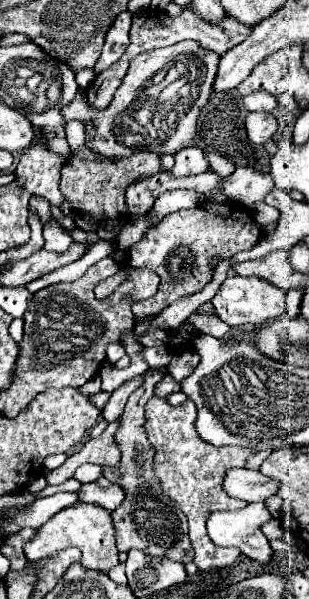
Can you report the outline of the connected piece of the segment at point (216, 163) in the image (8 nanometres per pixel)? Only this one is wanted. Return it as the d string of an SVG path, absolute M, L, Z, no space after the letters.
M205 151L205 155L211 169L223 179L229 177L235 170L235 165L223 156L207 151Z

